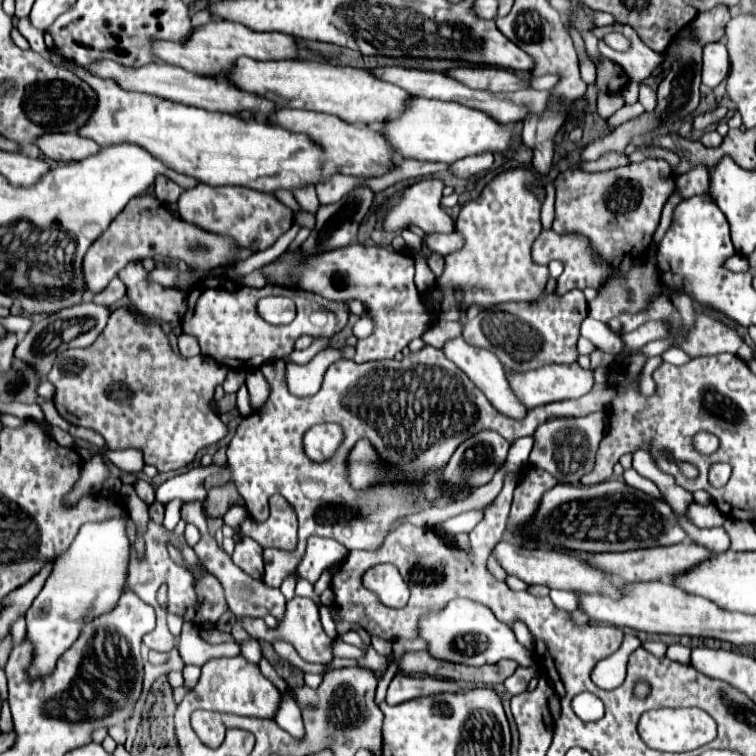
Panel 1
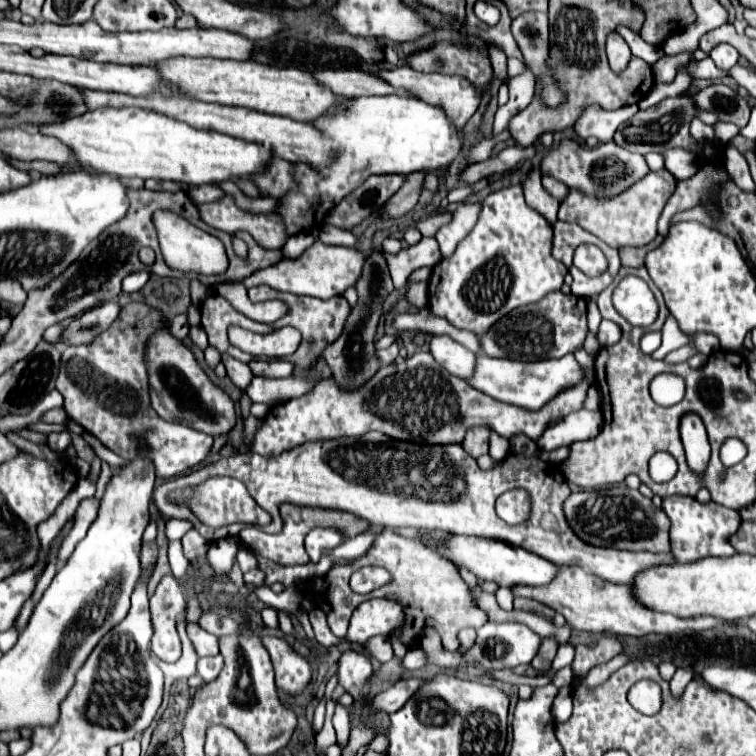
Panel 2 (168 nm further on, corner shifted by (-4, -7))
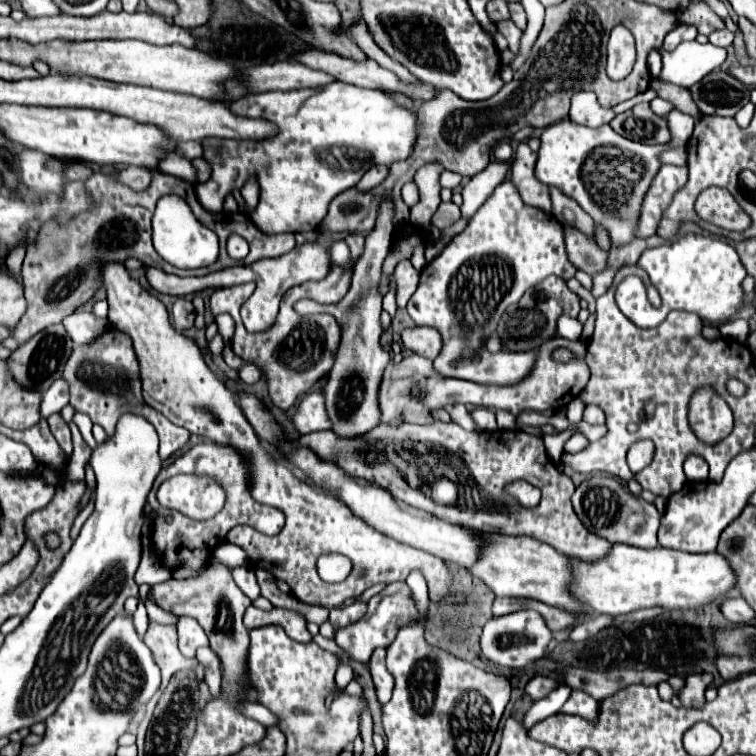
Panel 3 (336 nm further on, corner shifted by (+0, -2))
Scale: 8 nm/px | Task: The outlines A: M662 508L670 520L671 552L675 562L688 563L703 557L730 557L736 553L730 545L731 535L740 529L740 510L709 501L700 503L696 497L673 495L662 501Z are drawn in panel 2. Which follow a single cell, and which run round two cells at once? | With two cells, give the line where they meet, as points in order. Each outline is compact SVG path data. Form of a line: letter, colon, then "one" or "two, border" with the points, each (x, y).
A: one

